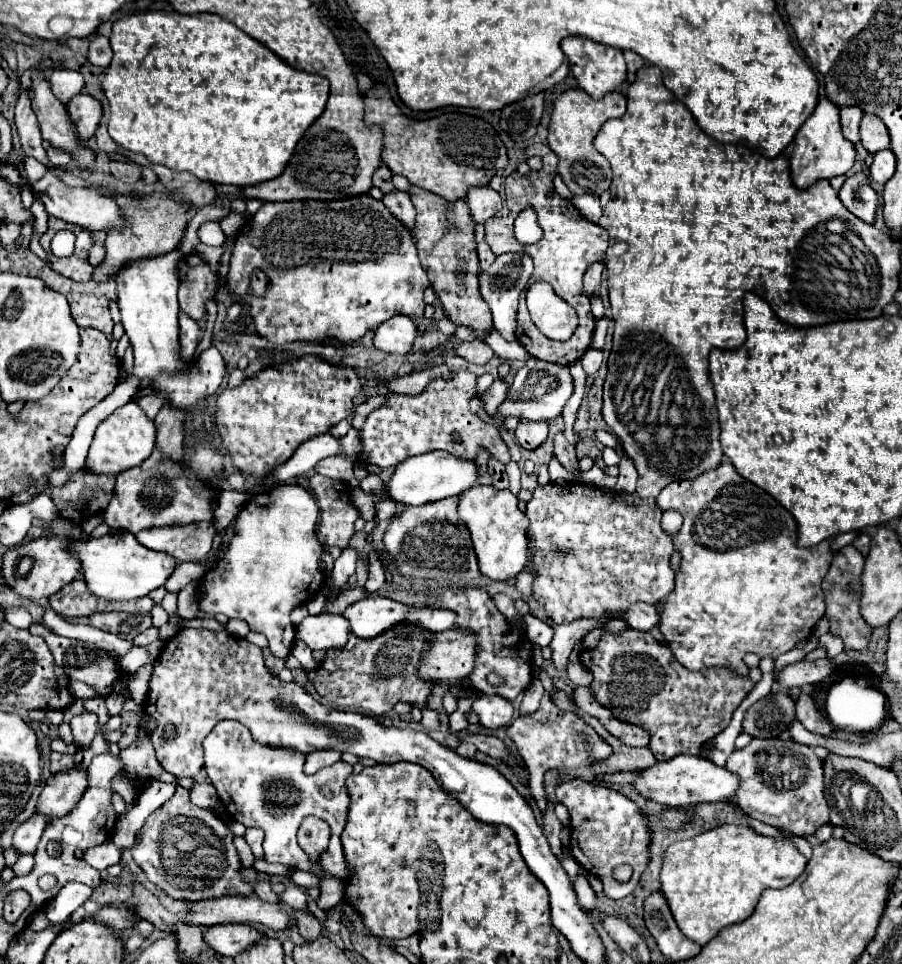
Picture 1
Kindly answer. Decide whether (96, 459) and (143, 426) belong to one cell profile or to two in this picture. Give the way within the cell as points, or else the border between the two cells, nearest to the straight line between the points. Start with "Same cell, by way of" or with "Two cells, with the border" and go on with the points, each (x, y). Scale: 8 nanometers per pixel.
Same cell, by way of (109, 440), (138, 425)

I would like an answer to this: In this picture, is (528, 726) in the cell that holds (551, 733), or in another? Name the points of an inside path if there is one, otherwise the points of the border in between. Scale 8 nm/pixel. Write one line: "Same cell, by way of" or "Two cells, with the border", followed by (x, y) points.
Same cell, by way of (539, 729)

